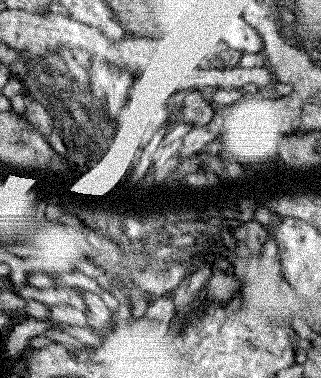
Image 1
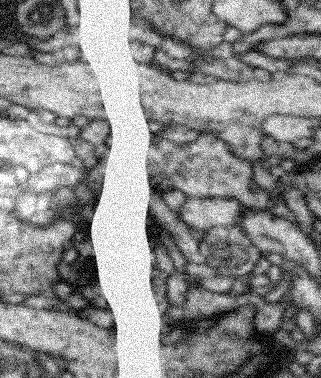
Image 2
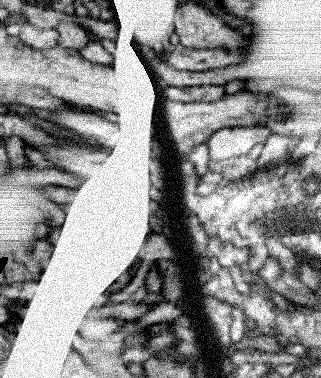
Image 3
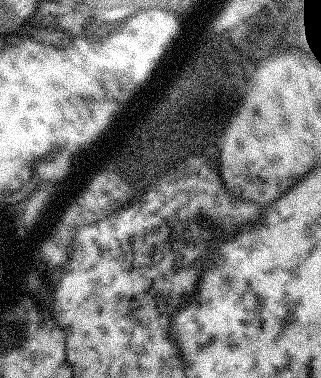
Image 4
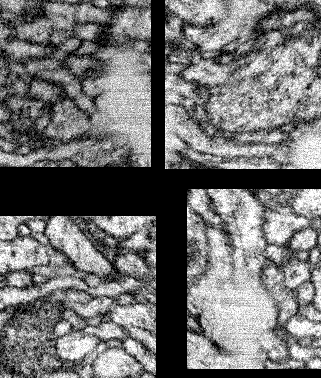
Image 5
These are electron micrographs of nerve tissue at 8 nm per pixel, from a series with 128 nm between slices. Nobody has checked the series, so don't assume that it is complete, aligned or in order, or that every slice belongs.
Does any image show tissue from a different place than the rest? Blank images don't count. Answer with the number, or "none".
4

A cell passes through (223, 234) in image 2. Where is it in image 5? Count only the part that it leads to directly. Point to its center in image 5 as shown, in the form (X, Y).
(172, 54)

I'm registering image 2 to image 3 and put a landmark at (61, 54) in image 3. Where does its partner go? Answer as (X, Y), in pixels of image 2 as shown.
(61, 70)

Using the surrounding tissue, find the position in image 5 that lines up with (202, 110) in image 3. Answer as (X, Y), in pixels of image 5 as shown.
(60, 308)

